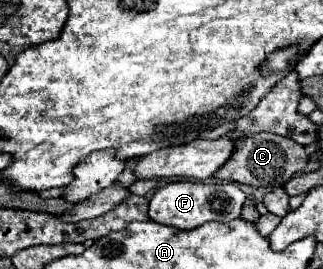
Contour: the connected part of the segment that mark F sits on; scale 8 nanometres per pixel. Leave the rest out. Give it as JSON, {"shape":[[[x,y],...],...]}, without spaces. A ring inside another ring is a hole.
{"shape":[[[169,182],[155,190],[149,202],[149,218],[175,226],[179,230],[193,230],[205,222],[231,222],[239,218],[245,194],[237,184],[203,184],[203,182]]]}

